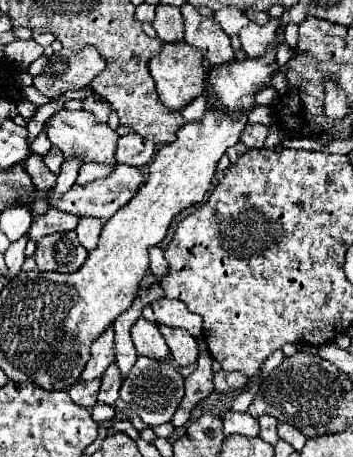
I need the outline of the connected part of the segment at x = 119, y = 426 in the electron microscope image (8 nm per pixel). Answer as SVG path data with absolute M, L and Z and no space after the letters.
M115 421L108 431L108 435L112 435L112 433L123 432L132 439L140 438L138 430L134 428L134 426L129 421Z

